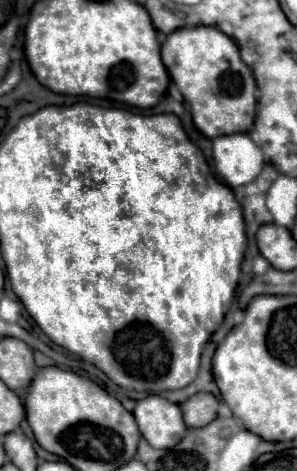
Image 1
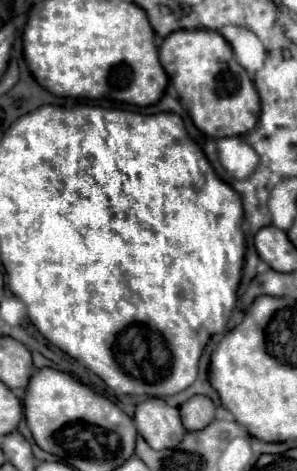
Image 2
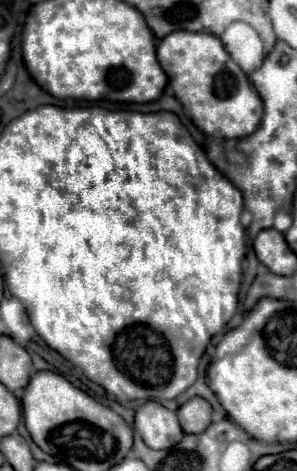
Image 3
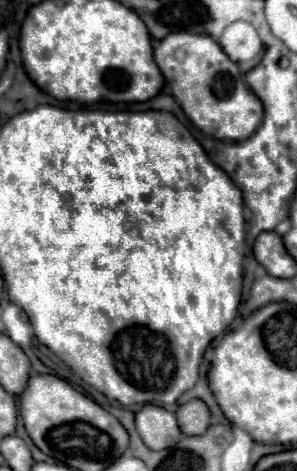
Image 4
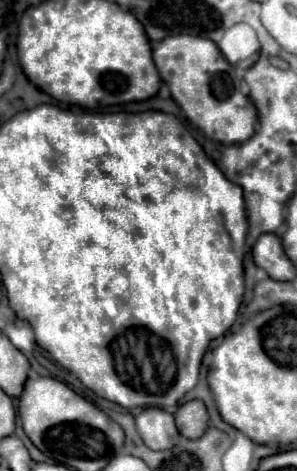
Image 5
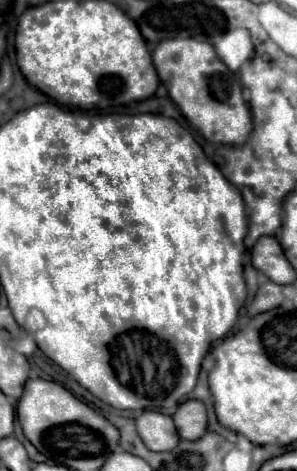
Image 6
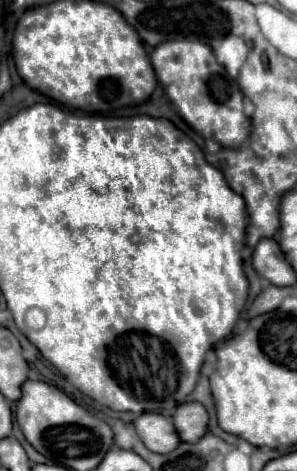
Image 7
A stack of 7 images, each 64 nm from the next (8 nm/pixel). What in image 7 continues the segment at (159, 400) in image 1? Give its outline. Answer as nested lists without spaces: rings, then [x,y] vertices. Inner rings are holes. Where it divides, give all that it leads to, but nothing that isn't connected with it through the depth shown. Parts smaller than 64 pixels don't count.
[[[144,412],[134,420],[134,426],[136,426],[140,440],[152,452],[168,454],[180,444],[180,438],[172,424],[172,418],[166,418],[162,414]]]

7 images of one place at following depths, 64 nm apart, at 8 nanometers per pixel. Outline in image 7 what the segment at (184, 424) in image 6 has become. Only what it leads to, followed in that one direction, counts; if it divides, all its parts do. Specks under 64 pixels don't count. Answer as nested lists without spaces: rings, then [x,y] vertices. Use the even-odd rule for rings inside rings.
[[[184,402],[174,414],[174,426],[182,442],[198,442],[208,430],[208,412],[200,402]]]

